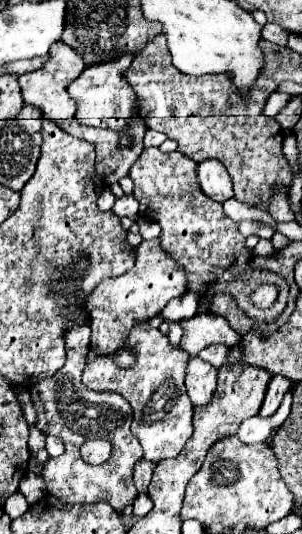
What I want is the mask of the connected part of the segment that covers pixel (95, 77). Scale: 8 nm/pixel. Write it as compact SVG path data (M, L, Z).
M120 56L118 60L94 64L86 68L70 86L68 94L76 100L76 120L84 126L96 126L96 128L112 128L120 136L120 146L132 144L132 136L128 134L128 120L140 116L136 112L136 94L132 86L128 84L124 72L128 70L132 62L132 56Z

